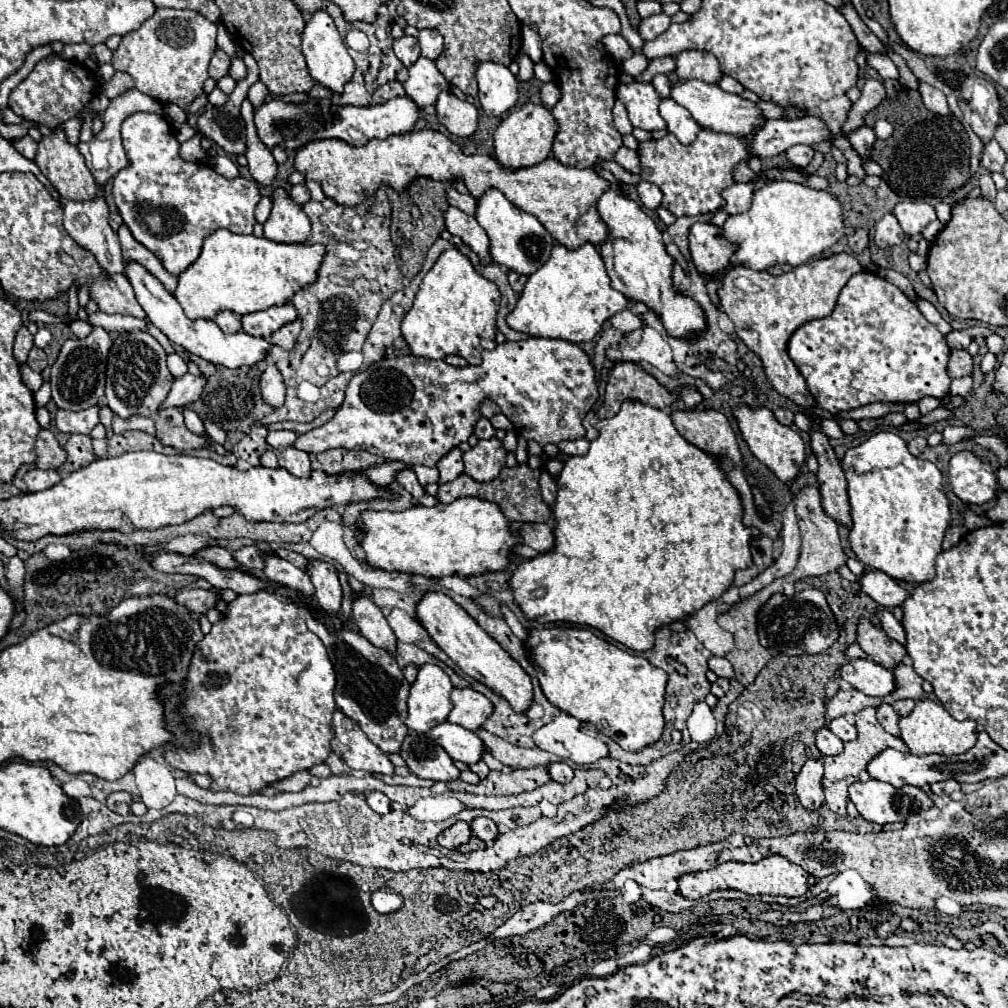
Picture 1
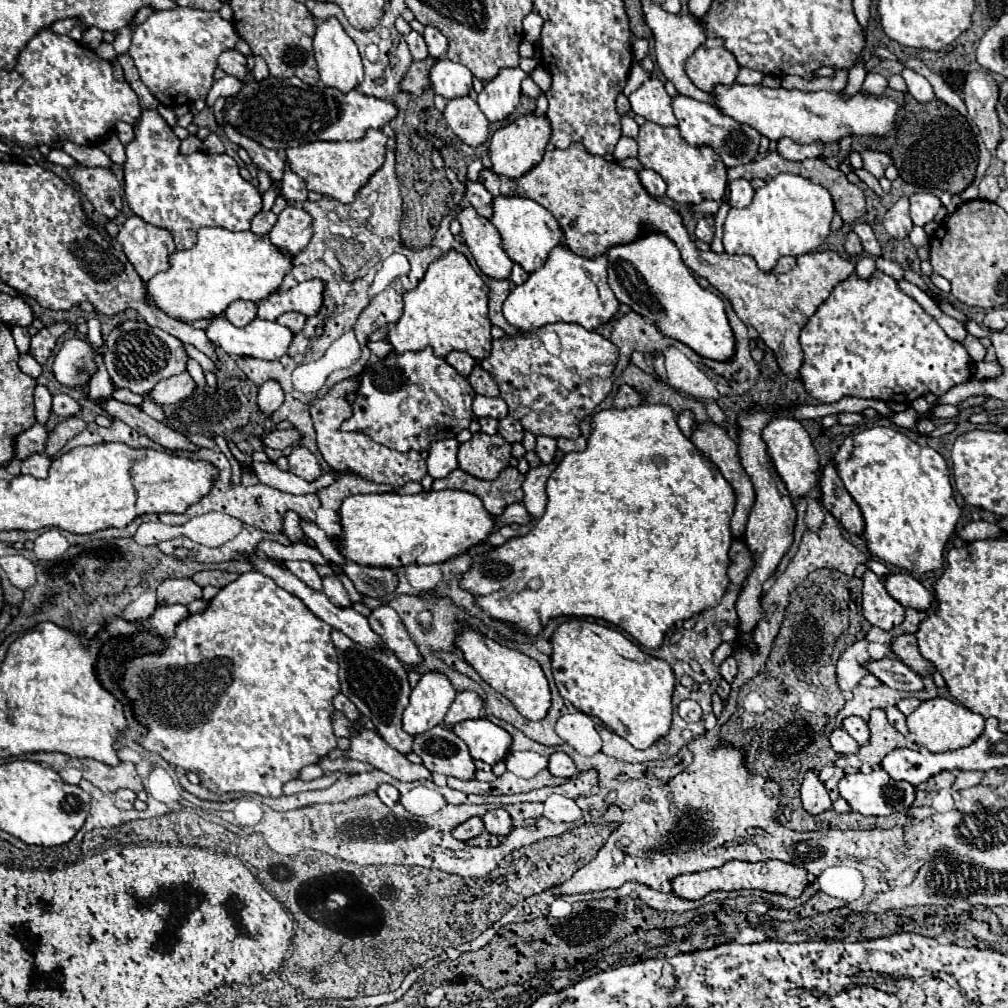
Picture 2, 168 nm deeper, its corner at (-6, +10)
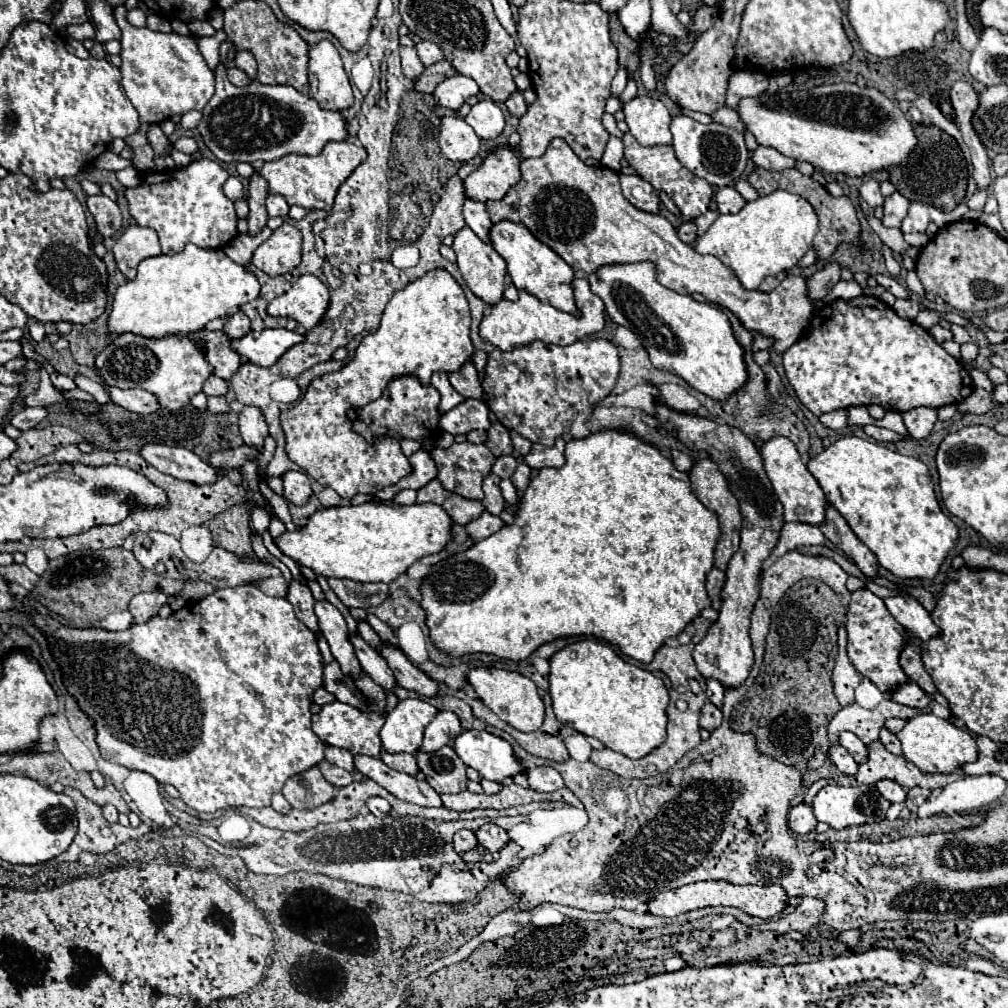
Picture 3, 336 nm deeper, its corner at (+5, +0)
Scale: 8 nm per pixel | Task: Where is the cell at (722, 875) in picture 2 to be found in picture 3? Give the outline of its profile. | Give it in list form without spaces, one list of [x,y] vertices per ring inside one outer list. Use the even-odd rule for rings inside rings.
[[[705,880],[705,882],[695,882],[695,884],[687,884],[687,886],[679,886],[679,888],[671,888],[671,890],[661,892],[659,896],[655,896],[649,902],[649,912],[657,914],[657,916],[679,916],[683,912],[705,908],[705,906],[737,906],[737,908],[745,910],[751,916],[771,918],[771,916],[785,910],[787,892],[779,884],[771,884],[771,886],[751,886],[751,884],[737,886],[737,884],[731,884],[731,882],[725,882],[725,880]]]

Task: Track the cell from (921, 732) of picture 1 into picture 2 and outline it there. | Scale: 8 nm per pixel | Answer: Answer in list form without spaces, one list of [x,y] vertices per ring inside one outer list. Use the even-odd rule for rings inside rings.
[[[934,698],[922,702],[910,716],[908,716],[910,734],[914,734],[914,742],[928,752],[948,752],[956,748],[964,748],[972,744],[984,732],[984,718],[980,714],[970,712],[966,706],[950,702],[946,698]]]

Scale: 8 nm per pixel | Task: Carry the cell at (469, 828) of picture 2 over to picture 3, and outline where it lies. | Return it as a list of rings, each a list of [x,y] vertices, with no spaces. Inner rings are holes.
[[[459,830],[455,836],[453,836],[453,846],[455,846],[455,852],[457,854],[463,854],[471,848],[477,846],[477,838],[471,830]]]

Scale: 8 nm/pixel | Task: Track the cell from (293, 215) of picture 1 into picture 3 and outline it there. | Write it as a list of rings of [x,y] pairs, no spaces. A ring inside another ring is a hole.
[[[283,222],[277,230],[273,230],[271,238],[265,240],[253,254],[251,264],[269,276],[279,276],[291,272],[301,262],[301,232]]]

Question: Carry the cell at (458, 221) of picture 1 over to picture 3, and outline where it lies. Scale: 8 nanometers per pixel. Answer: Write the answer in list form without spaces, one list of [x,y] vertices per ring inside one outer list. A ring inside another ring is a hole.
[[[467,226],[461,228],[457,234],[455,234],[455,240],[453,240],[453,250],[457,254],[457,266],[465,278],[465,284],[469,286],[469,290],[481,298],[483,302],[487,304],[497,304],[501,298],[503,298],[503,278],[507,274],[507,268],[505,268],[505,260],[503,256],[499,256],[495,252],[495,248],[489,244],[489,242],[483,242],[473,230],[469,230]]]

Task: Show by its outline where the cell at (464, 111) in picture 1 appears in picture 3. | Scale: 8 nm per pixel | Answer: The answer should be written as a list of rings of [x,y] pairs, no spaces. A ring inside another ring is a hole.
[[[443,116],[439,146],[443,156],[453,162],[469,162],[479,154],[481,140],[461,116]]]

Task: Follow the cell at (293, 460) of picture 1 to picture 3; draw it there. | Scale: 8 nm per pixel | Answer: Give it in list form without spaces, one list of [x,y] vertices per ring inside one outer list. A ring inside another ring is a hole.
[[[297,470],[285,472],[283,474],[283,496],[295,506],[305,504],[307,498],[311,496],[311,486],[309,486],[307,474],[297,472]]]

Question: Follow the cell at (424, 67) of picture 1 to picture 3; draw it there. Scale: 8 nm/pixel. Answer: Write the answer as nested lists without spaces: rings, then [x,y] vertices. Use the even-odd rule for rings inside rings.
[[[455,74],[455,76],[445,78],[443,82],[437,84],[437,88],[433,92],[433,98],[435,98],[437,106],[459,110],[463,106],[463,102],[469,96],[475,96],[475,94],[479,94],[477,84],[471,78],[467,78],[467,76]]]

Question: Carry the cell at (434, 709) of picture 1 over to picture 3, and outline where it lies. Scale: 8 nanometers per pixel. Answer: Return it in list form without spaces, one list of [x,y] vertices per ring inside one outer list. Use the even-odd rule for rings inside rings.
[[[419,698],[401,700],[381,728],[381,742],[387,752],[415,754],[423,740],[423,730],[437,716],[437,708]]]

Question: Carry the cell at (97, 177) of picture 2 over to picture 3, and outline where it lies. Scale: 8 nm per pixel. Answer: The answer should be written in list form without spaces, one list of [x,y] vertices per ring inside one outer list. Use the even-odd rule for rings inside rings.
[[[97,194],[97,196],[87,198],[87,208],[89,208],[91,216],[95,218],[97,230],[103,238],[119,232],[123,218],[121,218],[121,210],[119,210],[117,202],[107,198],[105,194]]]

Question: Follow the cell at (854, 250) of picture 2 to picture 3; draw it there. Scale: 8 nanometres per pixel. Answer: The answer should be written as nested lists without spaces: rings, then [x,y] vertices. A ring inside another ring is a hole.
[[[829,262],[825,268],[817,270],[817,272],[807,280],[809,296],[815,300],[817,308],[823,306],[825,294],[839,282],[839,278],[841,278],[841,266],[839,266],[837,262]]]

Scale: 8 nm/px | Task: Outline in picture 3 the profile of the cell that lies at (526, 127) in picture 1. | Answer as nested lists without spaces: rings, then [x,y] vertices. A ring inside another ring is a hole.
[[[497,146],[483,158],[481,166],[467,176],[465,194],[477,202],[501,200],[521,178],[521,156],[511,146]]]

